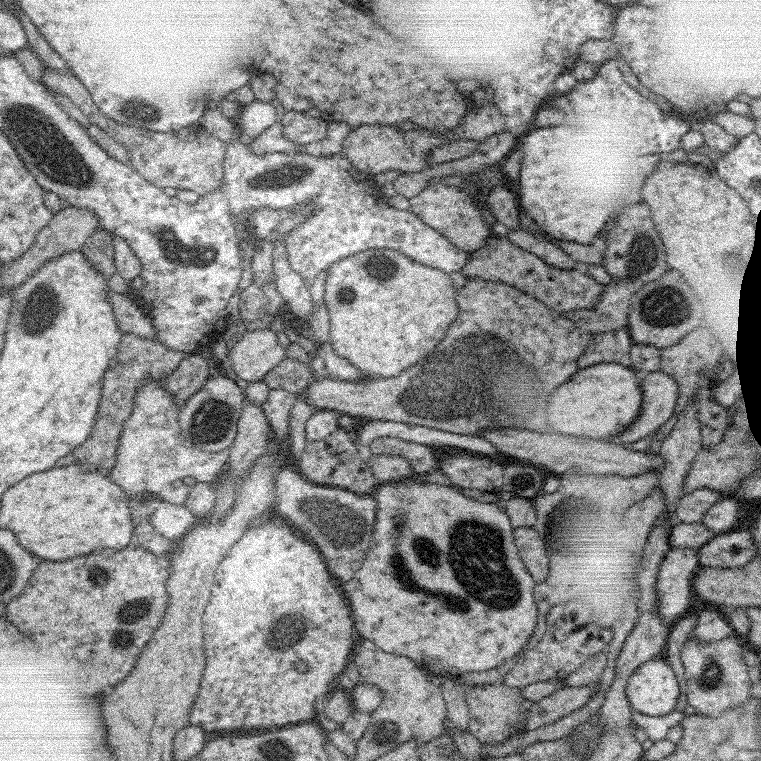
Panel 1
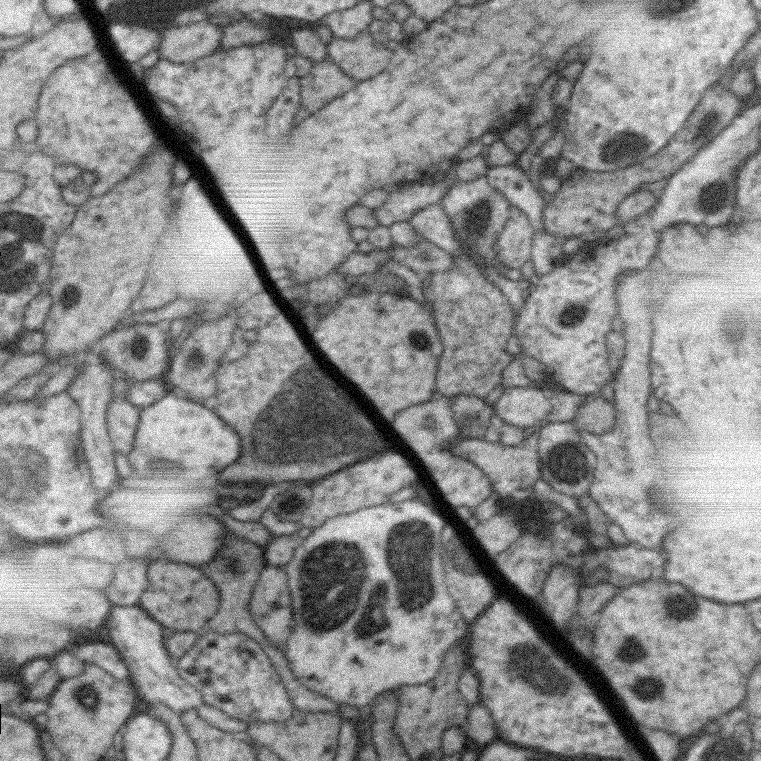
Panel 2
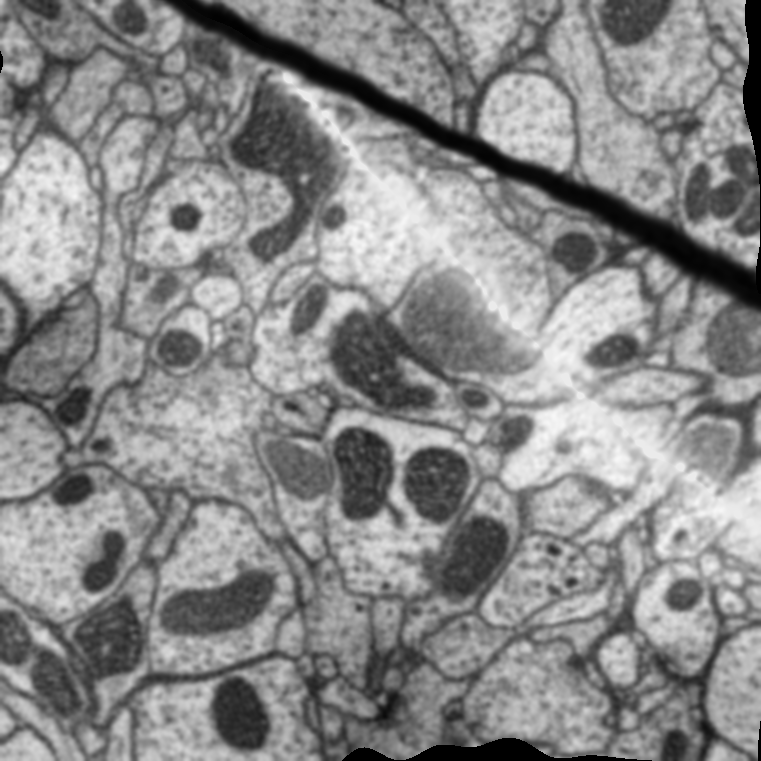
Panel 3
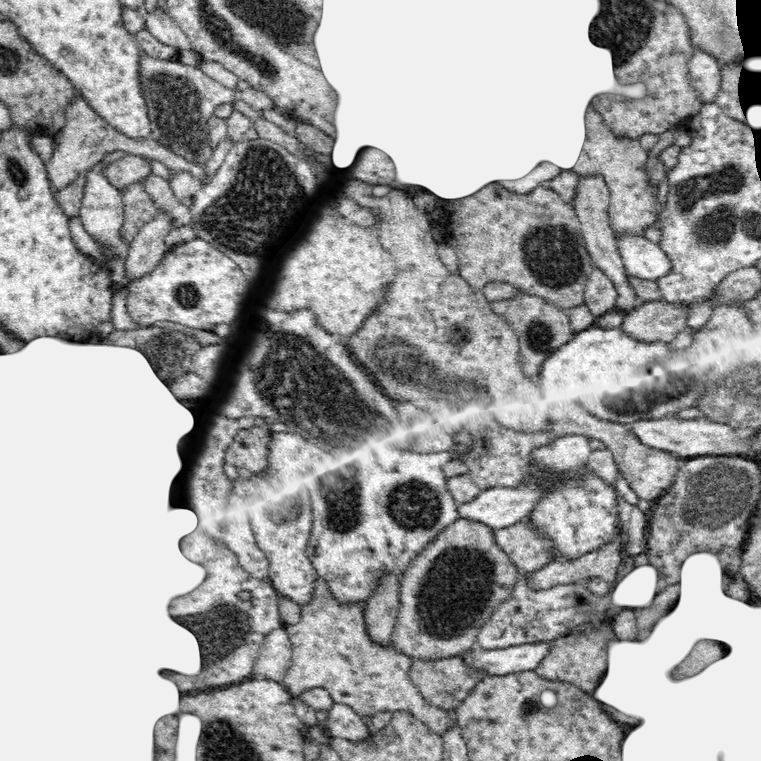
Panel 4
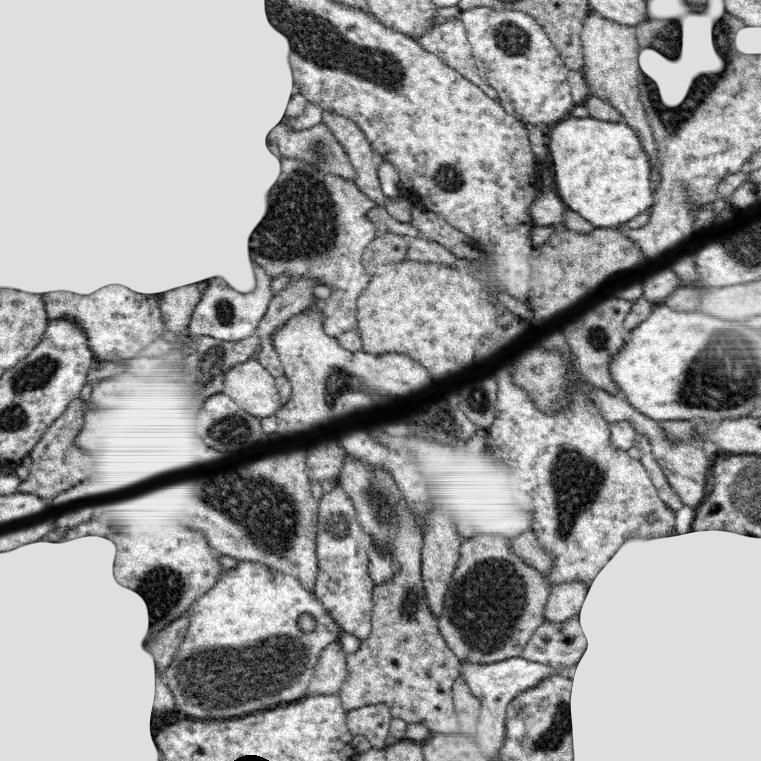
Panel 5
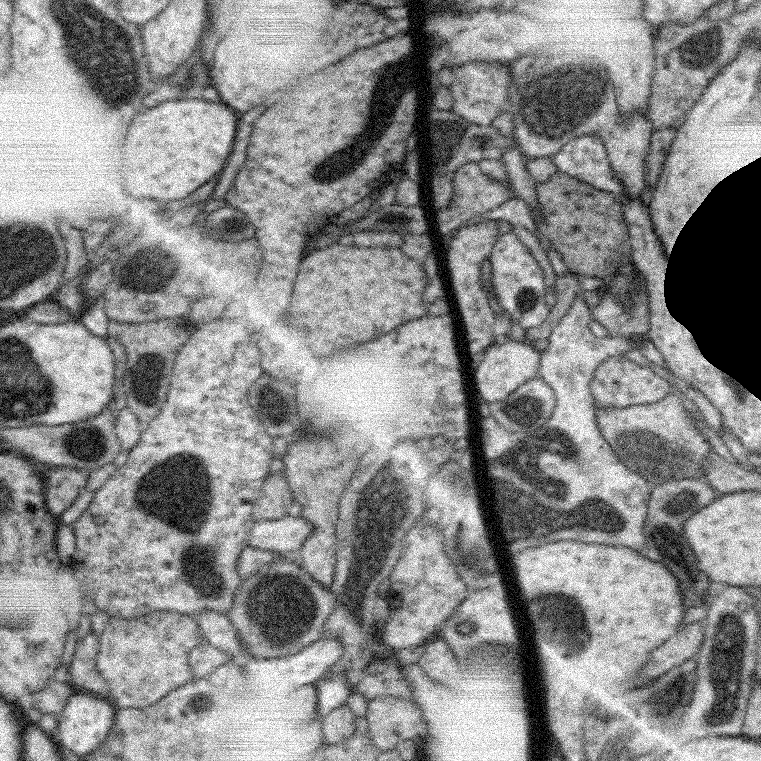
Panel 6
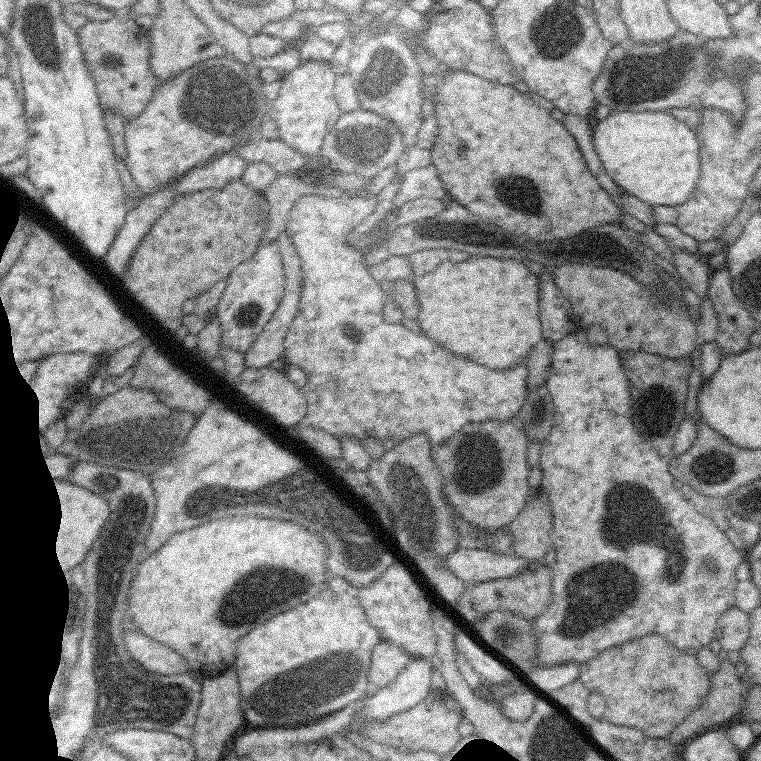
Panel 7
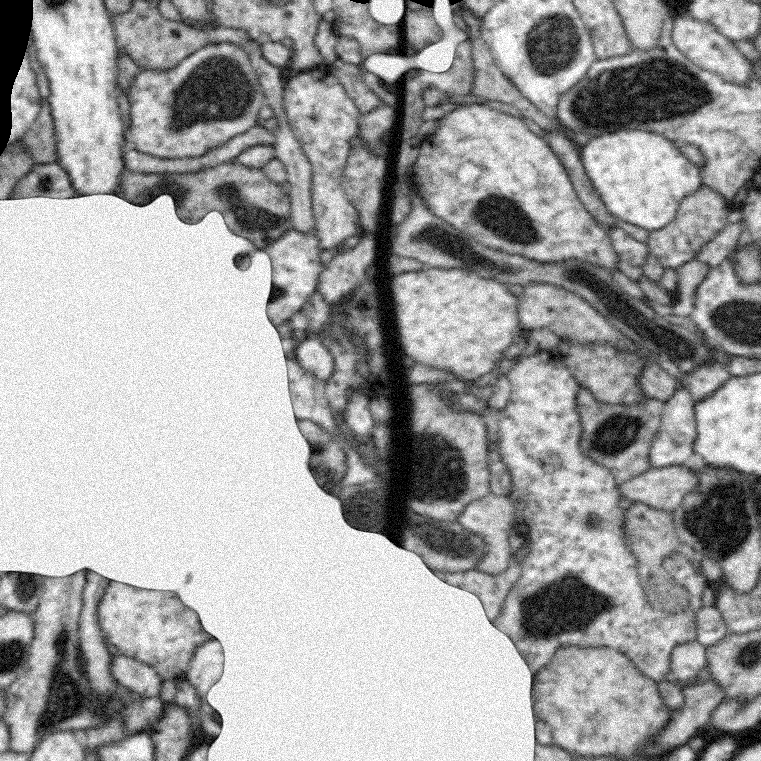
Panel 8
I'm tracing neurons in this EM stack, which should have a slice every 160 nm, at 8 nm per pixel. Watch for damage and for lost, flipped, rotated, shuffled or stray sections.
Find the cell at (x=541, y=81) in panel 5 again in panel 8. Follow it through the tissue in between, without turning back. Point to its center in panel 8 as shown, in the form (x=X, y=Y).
(x=538, y=40)

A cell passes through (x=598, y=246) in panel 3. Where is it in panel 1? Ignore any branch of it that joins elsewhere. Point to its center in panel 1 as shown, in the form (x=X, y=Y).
(x=499, y=261)

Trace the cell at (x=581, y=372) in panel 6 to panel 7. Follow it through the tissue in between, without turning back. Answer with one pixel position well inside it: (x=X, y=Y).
(x=241, y=458)

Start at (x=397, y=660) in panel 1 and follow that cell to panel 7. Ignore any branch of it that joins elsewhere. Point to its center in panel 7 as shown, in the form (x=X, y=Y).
(x=425, y=532)

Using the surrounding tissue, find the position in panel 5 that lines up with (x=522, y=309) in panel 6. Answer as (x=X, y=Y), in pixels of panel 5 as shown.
(x=231, y=322)

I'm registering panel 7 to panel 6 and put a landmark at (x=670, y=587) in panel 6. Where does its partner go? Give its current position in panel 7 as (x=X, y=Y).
(x=130, y=571)

